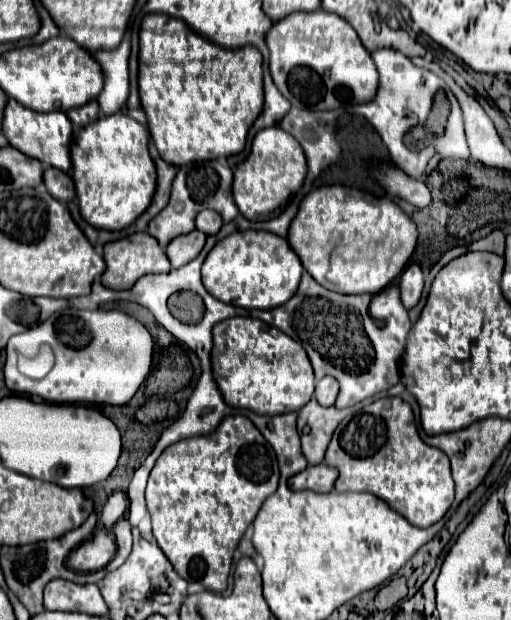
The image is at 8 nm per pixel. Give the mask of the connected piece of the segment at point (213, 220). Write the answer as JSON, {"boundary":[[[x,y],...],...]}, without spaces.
{"boundary":[[[202,210],[196,216],[196,230],[204,232],[204,234],[216,234],[222,226],[222,218],[218,212],[214,210]]]}

